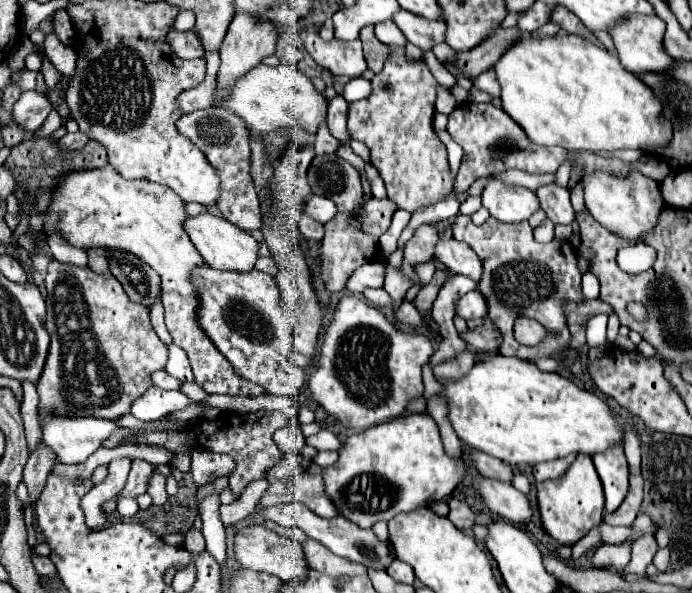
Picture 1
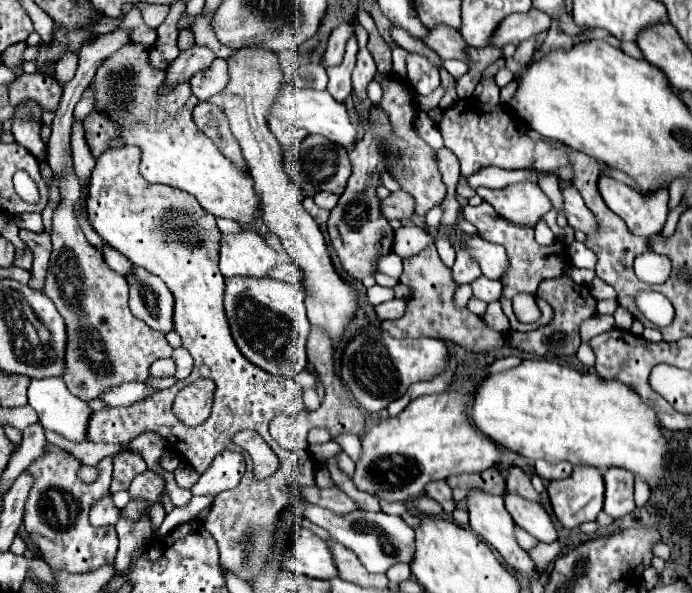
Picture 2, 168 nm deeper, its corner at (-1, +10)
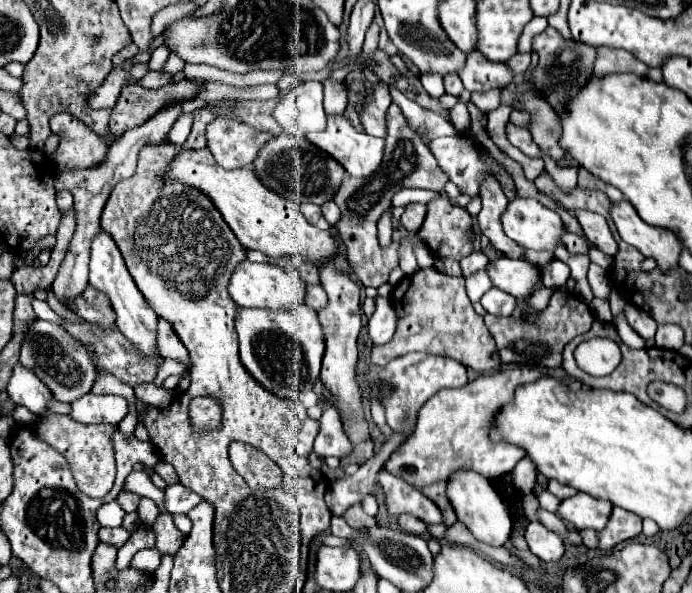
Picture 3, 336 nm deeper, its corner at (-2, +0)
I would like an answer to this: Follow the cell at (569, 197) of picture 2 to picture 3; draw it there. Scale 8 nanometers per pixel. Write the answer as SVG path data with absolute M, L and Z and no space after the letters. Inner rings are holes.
M581 210L581 212L575 212L579 224L583 226L583 232L585 236L601 250L605 252L607 256L615 256L617 254L617 242L609 230L609 224L607 220L601 216L601 214L595 214L595 212L587 212L587 210Z

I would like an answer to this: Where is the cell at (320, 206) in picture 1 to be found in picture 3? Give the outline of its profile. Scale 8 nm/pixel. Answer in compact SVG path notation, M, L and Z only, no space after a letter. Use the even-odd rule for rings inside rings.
M329 200L329 202L325 202L321 208L323 208L323 216L325 216L325 220L327 220L331 226L335 226L335 224L339 222L339 218L341 218L341 210L339 210L339 206L337 206L333 200Z

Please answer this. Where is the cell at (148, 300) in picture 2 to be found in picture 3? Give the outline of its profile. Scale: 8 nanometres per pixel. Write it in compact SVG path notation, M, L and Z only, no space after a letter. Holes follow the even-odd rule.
M159 320L159 328L157 328L157 348L159 348L159 354L163 358L173 358L173 360L181 362L185 366L185 374L189 372L189 368L191 368L189 352L181 344L181 340L177 340L177 334L173 332L173 328L169 328L169 324L165 324L165 320Z

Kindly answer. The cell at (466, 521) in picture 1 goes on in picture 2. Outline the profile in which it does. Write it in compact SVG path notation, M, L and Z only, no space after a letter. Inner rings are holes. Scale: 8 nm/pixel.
M446 480L430 482L430 484L428 484L428 490L426 490L426 496L434 498L436 502L440 502L446 514L452 514L452 510L456 508L456 502L454 502L454 498L452 498L452 490L450 490L450 486L448 486Z

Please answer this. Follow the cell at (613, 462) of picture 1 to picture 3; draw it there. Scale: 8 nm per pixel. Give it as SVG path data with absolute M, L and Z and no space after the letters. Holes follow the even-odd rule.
M615 506L609 524L599 532L599 548L611 550L617 544L631 540L639 534L641 534L641 518Z

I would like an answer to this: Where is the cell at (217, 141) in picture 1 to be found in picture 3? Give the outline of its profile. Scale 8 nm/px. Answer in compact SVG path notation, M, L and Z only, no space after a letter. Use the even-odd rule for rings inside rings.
M215 118L207 128L207 146L223 168L249 166L251 160L257 158L261 146L269 140L271 134L229 118Z

